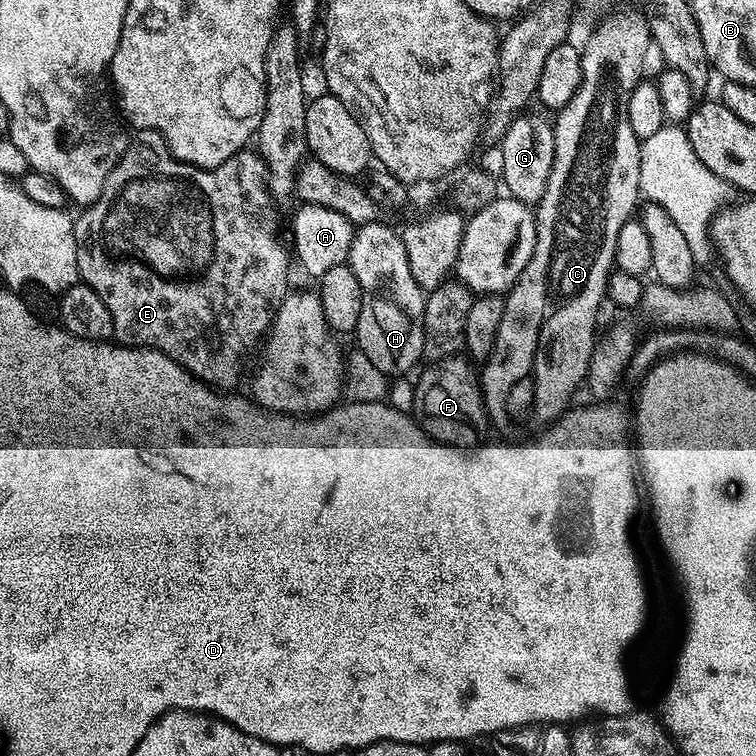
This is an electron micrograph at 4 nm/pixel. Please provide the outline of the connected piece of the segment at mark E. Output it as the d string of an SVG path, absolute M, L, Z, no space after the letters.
M141 128L135 133L128 141L128 149L122 154L122 158L114 166L114 170L110 170L110 174L106 178L106 182L102 186L102 194L98 194L98 198L94 203L87 205L83 209L84 212L79 217L78 215L74 220L74 238L76 239L76 253L78 254L78 270L80 271L80 280L90 286L90 290L94 290L94 294L98 294L98 298L102 298L102 302L106 302L106 310L110 310L110 318L114 318L114 337L119 343L130 348L153 348L158 350L162 354L166 354L174 362L178 362L178 366L185 368L188 373L195 376L197 380L203 380L205 384L209 386L215 386L220 390L228 390L232 383L240 376L240 359L248 352L248 347L259 338L263 337L265 333L272 327L272 318L276 314L276 307L282 303L285 296L290 291L290 285L288 285L288 256L290 260L290 252L280 245L280 240L276 237L276 208L274 198L268 191L266 185L266 173L264 171L264 162L260 159L259 155L255 151L245 150L242 152L235 152L230 158L226 158L226 162L222 162L222 166L217 168L196 168L192 164L187 164L174 156L168 144L164 140L164 136L160 132L155 132L152 128Z

